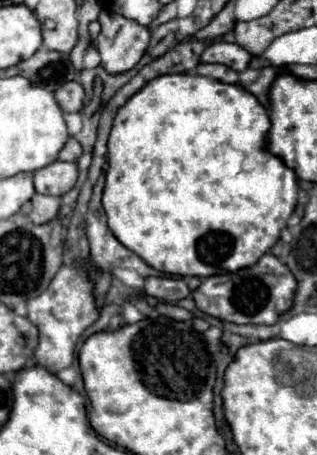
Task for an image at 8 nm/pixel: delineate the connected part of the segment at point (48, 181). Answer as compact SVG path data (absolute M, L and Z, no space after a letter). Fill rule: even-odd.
M56 160L54 164L34 172L34 186L36 192L40 194L62 196L76 184L76 178L78 178L78 166L74 162Z

